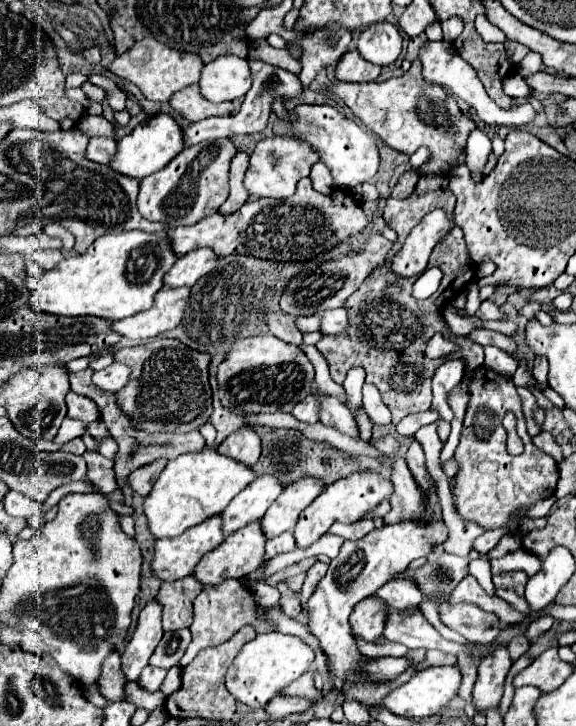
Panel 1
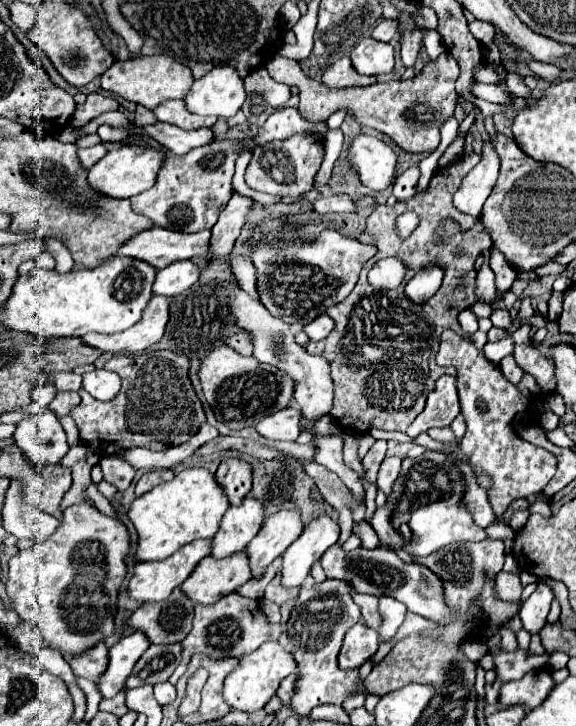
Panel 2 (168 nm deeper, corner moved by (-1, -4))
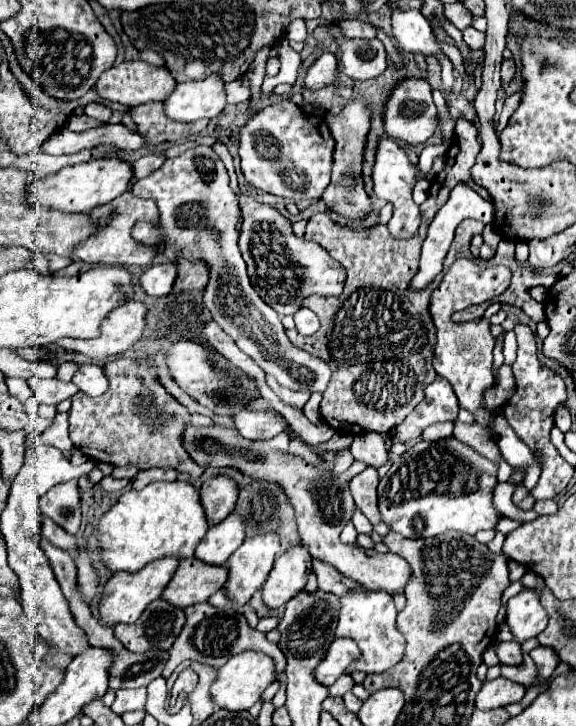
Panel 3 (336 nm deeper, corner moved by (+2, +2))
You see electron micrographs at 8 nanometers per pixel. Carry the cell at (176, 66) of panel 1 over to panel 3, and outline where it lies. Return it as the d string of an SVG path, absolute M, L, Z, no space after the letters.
M126 60L118 66L108 68L106 72L102 72L102 76L96 82L96 90L102 98L110 100L110 102L120 102L128 108L146 104L146 102L154 102L154 100L166 100L166 96L170 96L170 92L176 88L176 80L172 78L170 70L152 66L144 60Z

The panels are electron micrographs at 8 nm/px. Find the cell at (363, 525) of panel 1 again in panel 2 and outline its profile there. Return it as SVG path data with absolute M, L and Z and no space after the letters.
M371 528L361 530L359 536L361 536L361 546L363 546L363 548L374 549L379 546L379 538L377 538L377 534L375 534Z

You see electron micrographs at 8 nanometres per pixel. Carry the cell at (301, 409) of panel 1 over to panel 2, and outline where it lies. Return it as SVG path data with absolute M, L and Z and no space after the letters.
M283 408L261 418L255 430L267 440L295 440L299 436L299 416L297 408Z

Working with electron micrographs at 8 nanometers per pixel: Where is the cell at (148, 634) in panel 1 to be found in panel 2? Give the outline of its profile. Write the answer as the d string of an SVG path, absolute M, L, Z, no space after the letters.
M135 632L131 636L121 638L109 648L109 664L101 678L95 682L97 690L101 692L101 698L113 698L119 690L123 690L129 670L133 670L137 658L141 658L147 648L149 642L145 642L145 636Z

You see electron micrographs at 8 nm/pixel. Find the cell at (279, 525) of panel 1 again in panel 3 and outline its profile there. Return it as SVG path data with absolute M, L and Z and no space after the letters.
M276 532L258 534L246 538L242 546L228 560L228 596L236 606L244 606L252 594L266 582L268 572L274 566L274 558L280 552L280 540Z

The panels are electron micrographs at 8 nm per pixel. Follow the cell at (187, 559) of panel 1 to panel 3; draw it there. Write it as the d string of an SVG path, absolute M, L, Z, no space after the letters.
M166 558L166 560L154 560L146 564L146 568L138 572L116 572L112 578L106 582L102 598L100 598L100 622L106 626L114 626L118 622L136 622L144 608L158 600L162 596L162 588L172 580L172 574L178 568L178 558Z

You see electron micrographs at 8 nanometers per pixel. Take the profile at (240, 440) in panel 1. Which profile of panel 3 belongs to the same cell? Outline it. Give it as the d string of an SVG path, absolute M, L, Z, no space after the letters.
M214 476L202 484L200 498L210 526L218 524L218 520L224 520L234 510L238 492L240 488L230 476Z

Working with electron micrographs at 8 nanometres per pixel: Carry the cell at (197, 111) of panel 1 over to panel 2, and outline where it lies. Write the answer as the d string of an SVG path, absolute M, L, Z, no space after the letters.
M183 100L161 102L153 110L153 114L155 114L155 118L159 122L167 122L167 124L179 126L181 130L197 130L197 128L201 128L201 116L189 114L189 110L185 110L185 102Z

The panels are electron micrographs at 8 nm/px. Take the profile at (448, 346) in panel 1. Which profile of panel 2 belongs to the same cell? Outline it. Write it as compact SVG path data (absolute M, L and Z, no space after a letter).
M443 332L437 364L457 368L455 378L461 400L461 414L467 422L467 432L459 444L461 450L471 458L473 466L479 466L491 474L493 488L489 488L487 492L495 514L503 516L507 506L517 498L541 494L541 490L555 474L557 460L551 452L521 440L511 430L513 416L525 406L529 406L529 398L521 396L521 392L513 384L509 384L499 372L499 366L487 360L487 356L473 346L471 338L465 338L461 334Z

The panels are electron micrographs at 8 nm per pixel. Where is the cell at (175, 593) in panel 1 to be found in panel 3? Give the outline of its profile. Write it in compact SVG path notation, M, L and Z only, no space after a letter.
M154 600L146 612L134 624L116 624L116 638L132 652L168 650L186 622L184 610L166 604L166 600Z

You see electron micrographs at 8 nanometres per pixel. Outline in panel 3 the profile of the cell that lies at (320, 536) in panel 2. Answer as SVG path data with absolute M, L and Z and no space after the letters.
M304 544L288 548L282 556L276 558L276 564L268 574L268 580L262 586L264 602L270 608L280 608L290 598L294 598L306 586L310 566L312 556Z

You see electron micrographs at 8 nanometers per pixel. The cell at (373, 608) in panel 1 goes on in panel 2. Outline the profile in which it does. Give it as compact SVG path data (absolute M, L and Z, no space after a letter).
M355 624L343 638L343 646L339 652L339 666L343 670L353 670L365 664L379 648L377 634L365 624Z

